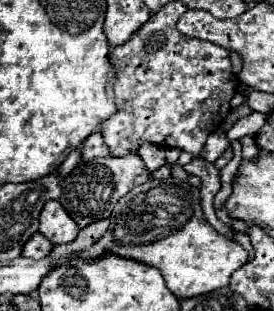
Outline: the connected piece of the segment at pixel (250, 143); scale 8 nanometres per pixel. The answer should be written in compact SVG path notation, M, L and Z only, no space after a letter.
M244 136L242 138L242 158L244 160L254 160L256 156L258 156L258 146L256 146L256 142L254 142L254 138L252 136Z

